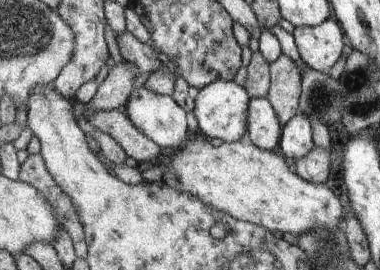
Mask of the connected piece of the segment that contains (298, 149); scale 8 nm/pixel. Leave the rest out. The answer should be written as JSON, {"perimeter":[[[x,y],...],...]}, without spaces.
{"perimeter":[[[298,112],[282,129],[278,150],[293,162],[315,148],[311,121],[306,114]]]}

